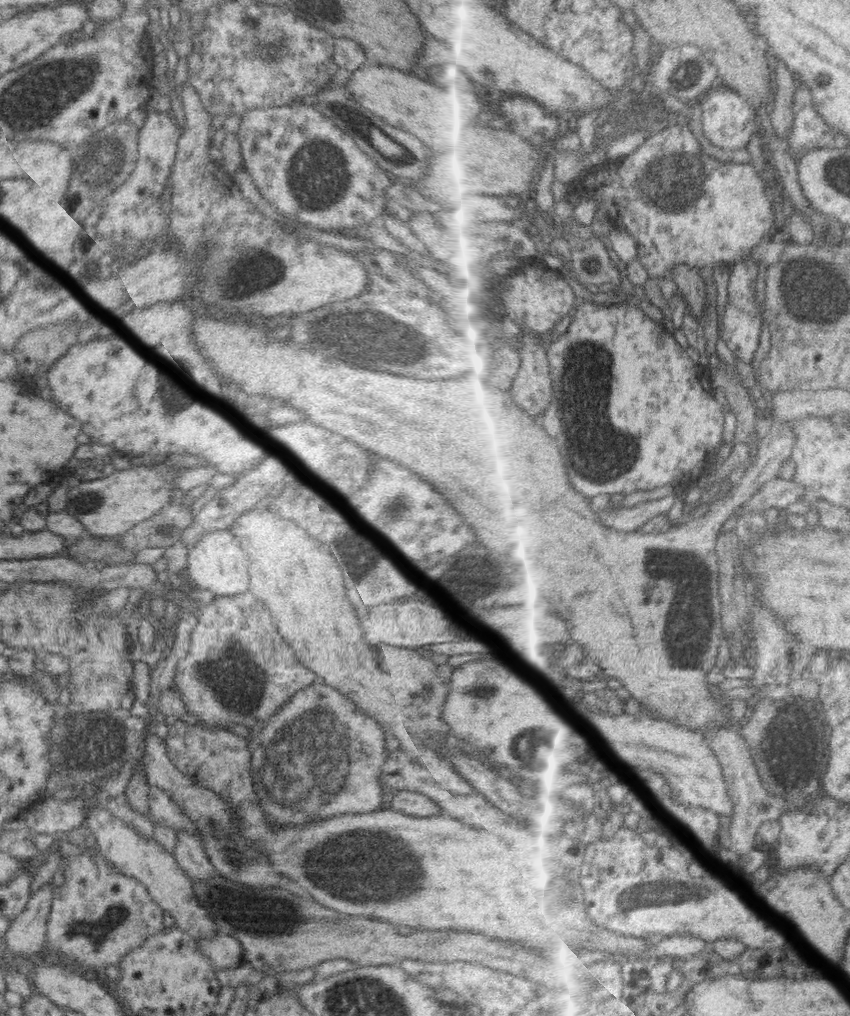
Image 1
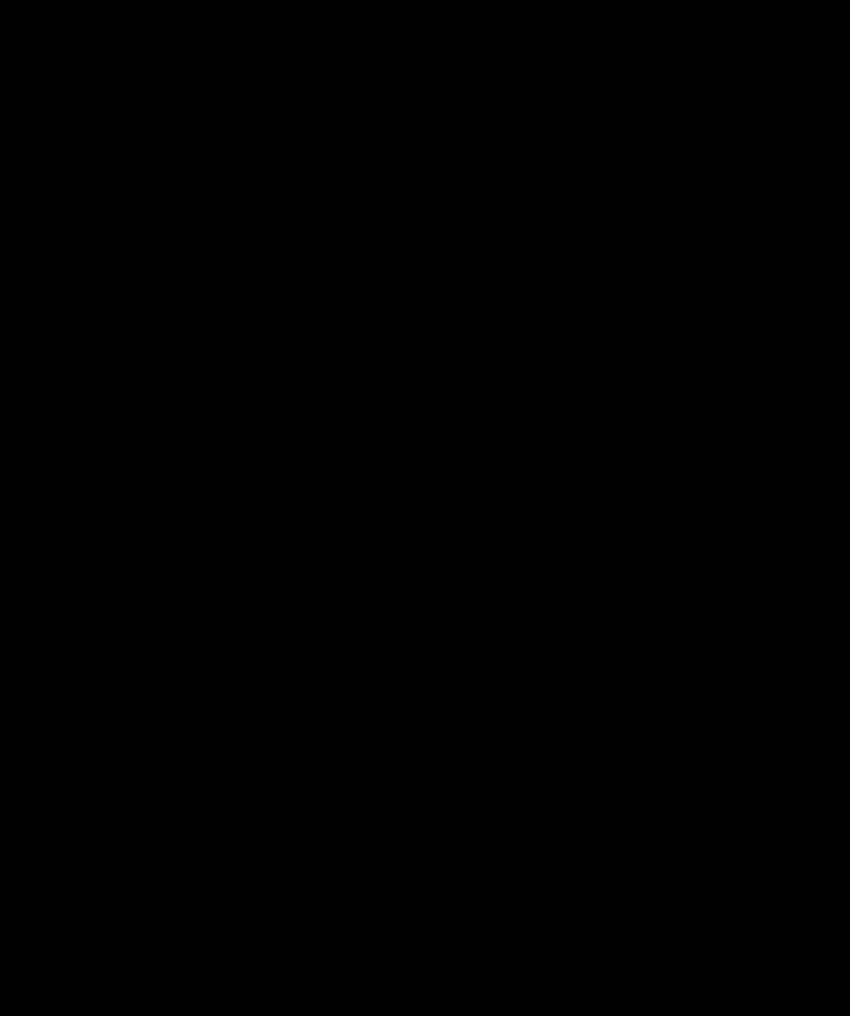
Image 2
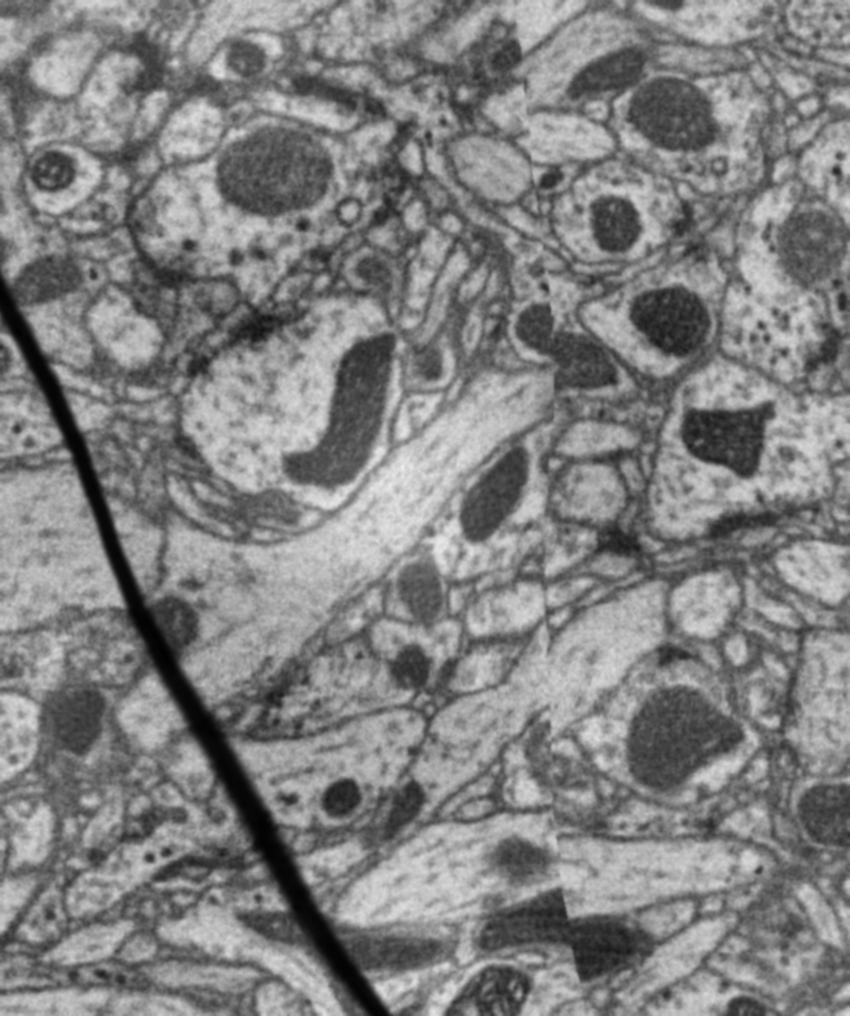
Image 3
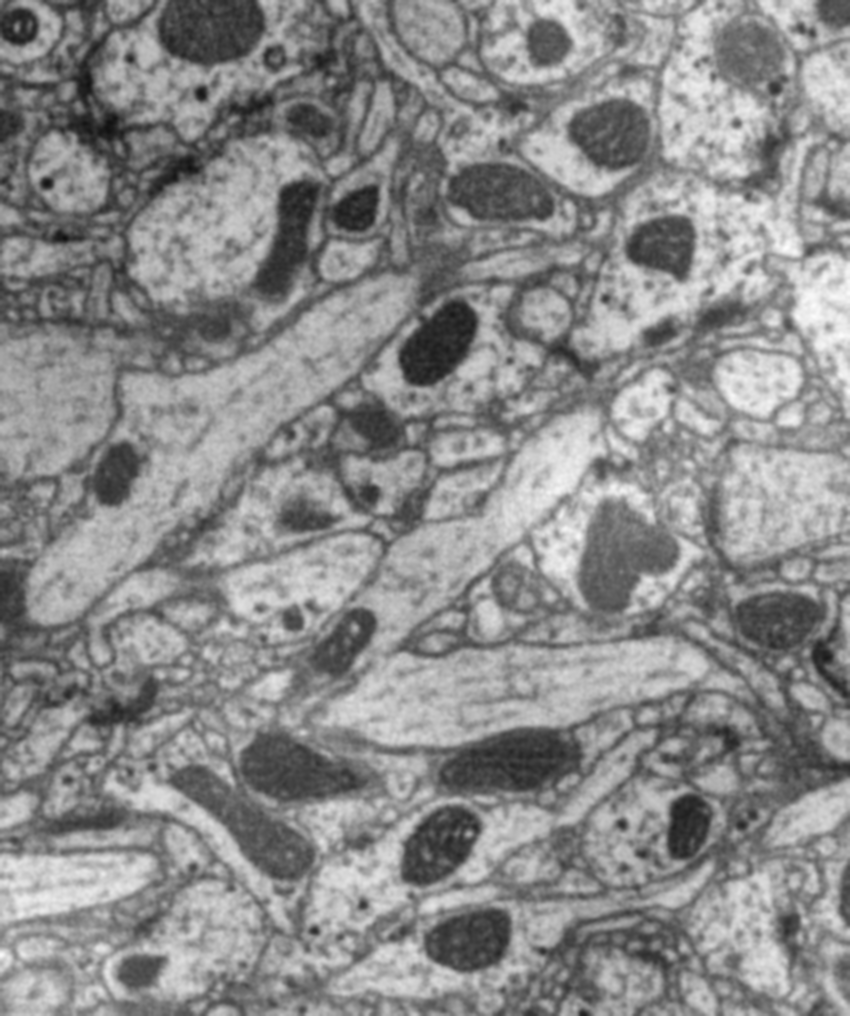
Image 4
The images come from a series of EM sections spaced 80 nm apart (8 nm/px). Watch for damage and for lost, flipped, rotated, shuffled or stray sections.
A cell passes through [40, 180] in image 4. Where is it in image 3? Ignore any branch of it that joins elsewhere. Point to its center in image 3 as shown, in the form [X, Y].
[127, 338]

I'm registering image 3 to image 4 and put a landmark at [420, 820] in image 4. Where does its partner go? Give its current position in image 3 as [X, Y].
[466, 985]

